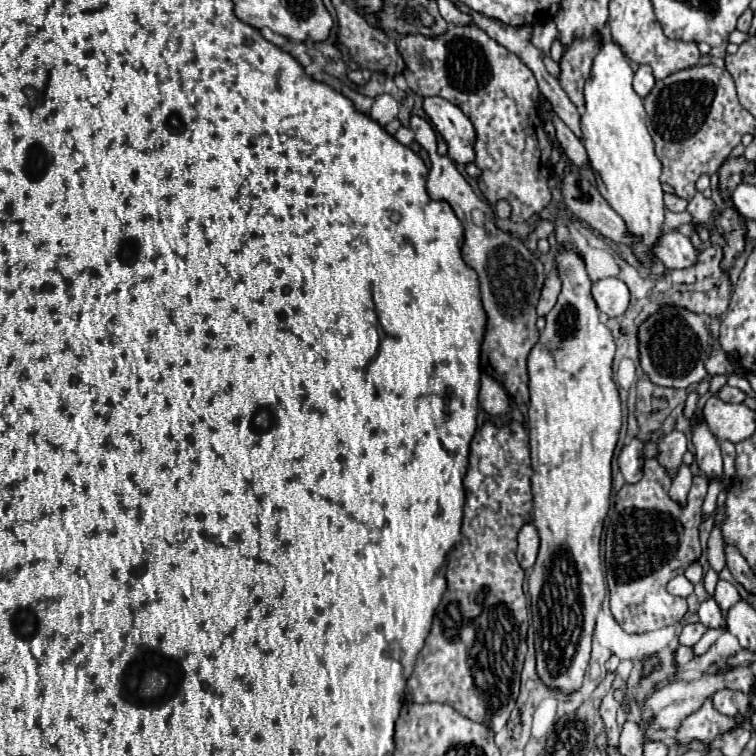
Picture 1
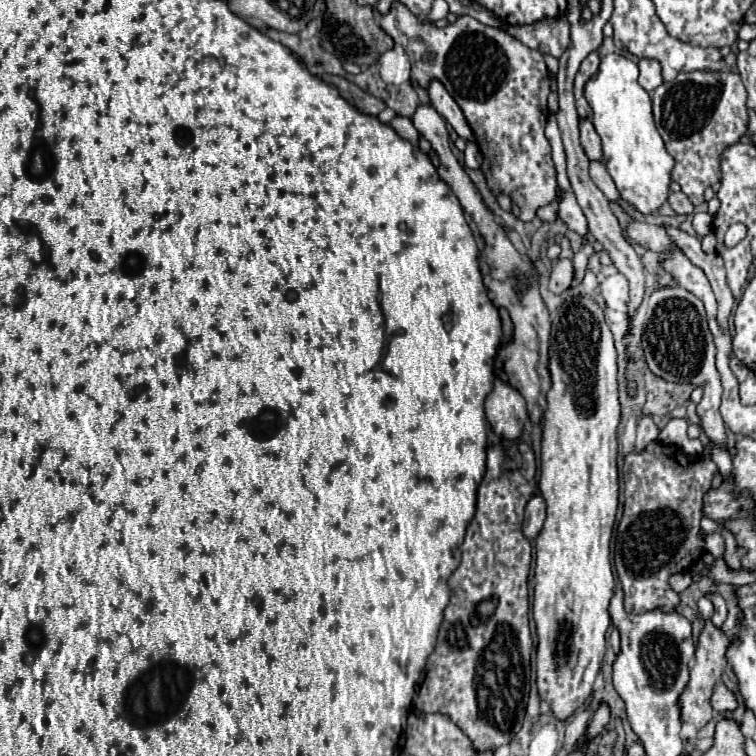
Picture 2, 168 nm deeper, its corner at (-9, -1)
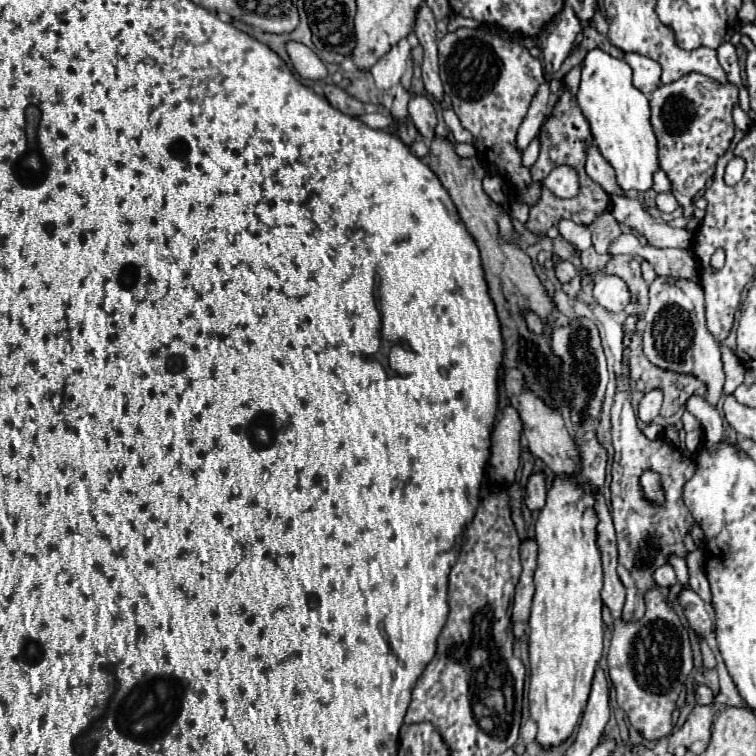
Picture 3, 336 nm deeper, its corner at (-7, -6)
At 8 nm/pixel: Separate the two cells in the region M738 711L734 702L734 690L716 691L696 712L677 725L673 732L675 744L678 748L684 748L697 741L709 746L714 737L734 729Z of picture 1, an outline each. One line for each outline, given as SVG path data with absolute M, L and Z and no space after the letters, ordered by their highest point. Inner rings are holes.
M721 689L711 696L714 708L723 715L737 717L739 715L738 707L734 702L734 690Z
M709 698L696 712L685 717L684 721L677 725L677 729L673 732L675 744L678 748L684 748L697 741L709 746L714 737L734 729L736 719L737 717L719 713L714 708L712 698Z

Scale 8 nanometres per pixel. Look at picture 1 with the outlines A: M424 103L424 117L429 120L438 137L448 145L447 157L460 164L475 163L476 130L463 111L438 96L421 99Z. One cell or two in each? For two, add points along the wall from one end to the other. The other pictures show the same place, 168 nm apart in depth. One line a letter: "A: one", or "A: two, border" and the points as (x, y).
A: one

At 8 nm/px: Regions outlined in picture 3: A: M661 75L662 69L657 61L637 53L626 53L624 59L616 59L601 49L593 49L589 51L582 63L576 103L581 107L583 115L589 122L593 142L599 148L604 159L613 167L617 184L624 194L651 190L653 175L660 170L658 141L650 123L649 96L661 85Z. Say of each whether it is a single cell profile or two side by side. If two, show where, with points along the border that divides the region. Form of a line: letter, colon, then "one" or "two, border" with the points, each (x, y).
A: two, border (624, 59), (631, 70), (632, 84), (648, 97)

